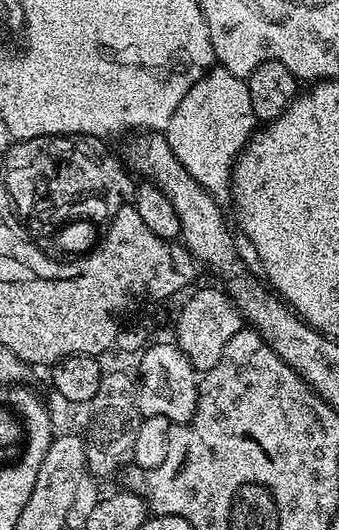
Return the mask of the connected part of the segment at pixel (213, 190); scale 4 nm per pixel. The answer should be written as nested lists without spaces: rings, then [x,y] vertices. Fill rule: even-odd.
[[[211,68],[200,81],[192,84],[192,88],[188,88],[188,96],[184,96],[180,104],[176,104],[176,112],[172,112],[172,120],[168,120],[164,133],[176,160],[184,164],[184,168],[209,194],[221,196],[225,190],[227,193],[231,189],[235,161],[245,150],[246,143],[250,141],[250,136],[255,130],[252,96],[248,96],[246,79],[237,78],[232,72],[221,68]]]

